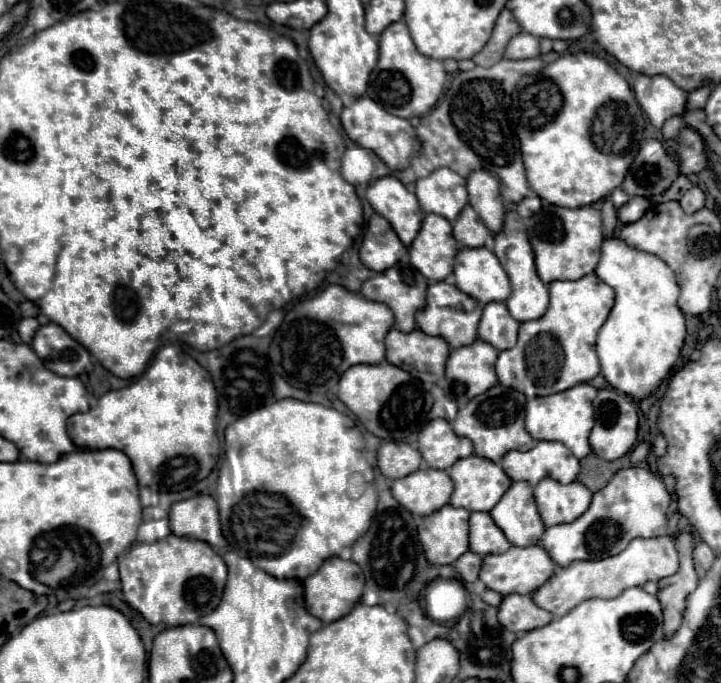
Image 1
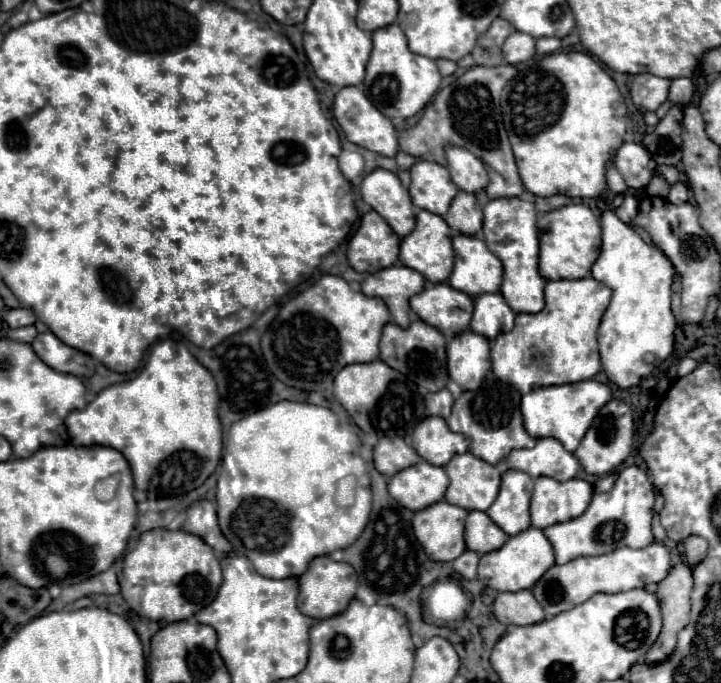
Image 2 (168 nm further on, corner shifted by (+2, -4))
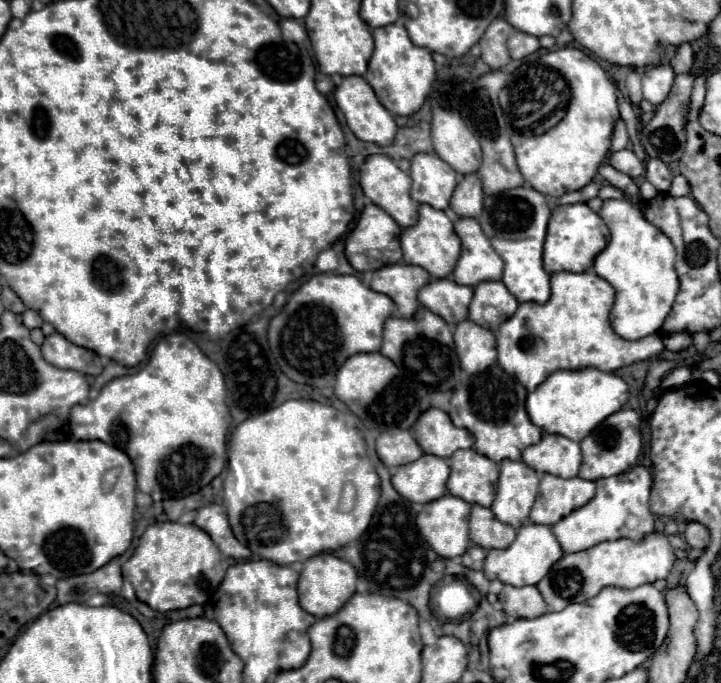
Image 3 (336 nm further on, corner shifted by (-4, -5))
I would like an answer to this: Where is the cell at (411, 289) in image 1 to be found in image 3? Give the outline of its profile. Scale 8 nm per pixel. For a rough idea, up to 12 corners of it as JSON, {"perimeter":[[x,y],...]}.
{"perimeter":[[390,264],[370,288],[390,296],[398,316],[418,310],[416,292],[430,282],[420,266]]}

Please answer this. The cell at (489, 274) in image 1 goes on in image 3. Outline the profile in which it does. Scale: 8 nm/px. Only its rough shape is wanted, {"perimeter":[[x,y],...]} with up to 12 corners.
{"perimeter":[[458,218],[462,254],[452,278],[464,286],[502,280],[504,262],[478,220]]}

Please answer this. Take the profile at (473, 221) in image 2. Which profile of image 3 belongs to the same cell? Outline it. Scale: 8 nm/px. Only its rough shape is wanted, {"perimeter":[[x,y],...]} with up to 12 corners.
{"perimeter":[[478,174],[458,182],[450,208],[480,218],[484,192]]}

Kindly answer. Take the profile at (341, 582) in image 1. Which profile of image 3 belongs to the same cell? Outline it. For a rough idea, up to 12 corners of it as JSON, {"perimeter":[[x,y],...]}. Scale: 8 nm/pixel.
{"perimeter":[[332,554],[304,562],[298,596],[332,616],[356,592],[356,568]]}

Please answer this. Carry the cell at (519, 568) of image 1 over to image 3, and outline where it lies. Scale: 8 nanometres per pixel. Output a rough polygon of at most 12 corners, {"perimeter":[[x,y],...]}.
{"perimeter":[[526,524],[490,550],[484,576],[538,584],[562,548],[550,526]]}

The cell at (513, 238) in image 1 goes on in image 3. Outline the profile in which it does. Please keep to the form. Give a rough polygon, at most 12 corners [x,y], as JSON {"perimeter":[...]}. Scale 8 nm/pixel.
{"perimeter":[[534,188],[486,196],[478,218],[518,302],[544,304],[550,208]]}

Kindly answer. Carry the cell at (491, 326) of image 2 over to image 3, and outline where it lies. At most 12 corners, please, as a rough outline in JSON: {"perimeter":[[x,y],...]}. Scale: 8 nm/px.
{"perimeter":[[504,282],[474,286],[468,318],[492,332],[518,308]]}

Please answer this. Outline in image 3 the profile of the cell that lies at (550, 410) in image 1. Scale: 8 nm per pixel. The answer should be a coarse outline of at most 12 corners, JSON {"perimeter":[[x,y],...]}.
{"perimeter":[[596,368],[554,372],[528,394],[538,428],[580,442],[628,400]]}

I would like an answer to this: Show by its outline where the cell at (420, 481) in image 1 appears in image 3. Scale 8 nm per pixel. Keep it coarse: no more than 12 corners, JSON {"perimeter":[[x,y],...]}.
{"perimeter":[[424,454],[396,468],[392,486],[410,502],[446,494],[448,464]]}

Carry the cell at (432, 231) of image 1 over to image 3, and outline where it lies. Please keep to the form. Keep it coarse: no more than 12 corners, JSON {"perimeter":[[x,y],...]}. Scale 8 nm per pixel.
{"perimeter":[[420,206],[402,260],[448,278],[460,256],[452,220]]}

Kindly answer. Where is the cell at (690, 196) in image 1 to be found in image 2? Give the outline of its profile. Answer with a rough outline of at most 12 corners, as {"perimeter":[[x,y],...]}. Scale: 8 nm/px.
{"perimeter":[[674,183],[666,199],[676,205],[688,201],[688,187]]}

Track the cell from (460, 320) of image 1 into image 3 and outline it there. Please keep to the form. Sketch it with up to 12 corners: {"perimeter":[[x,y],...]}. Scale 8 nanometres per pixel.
{"perimeter":[[432,280],[418,300],[450,326],[468,318],[472,288]]}

